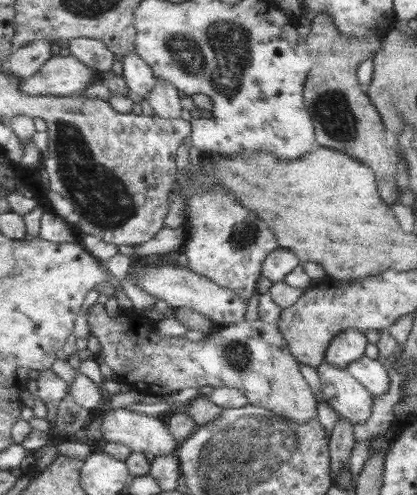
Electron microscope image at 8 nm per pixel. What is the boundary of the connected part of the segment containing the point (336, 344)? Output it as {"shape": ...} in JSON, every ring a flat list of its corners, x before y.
{"shape":[[344,329,332,340,325,361,342,368,342,370,347,370,352,362,356,362,357,358,363,356,366,343,364,335,359,330]]}

